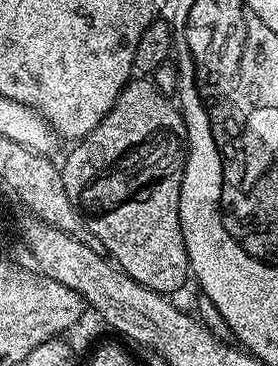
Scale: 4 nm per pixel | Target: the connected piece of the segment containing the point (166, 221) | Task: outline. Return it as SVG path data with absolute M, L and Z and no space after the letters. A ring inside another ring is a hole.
M129 81L108 115L73 145L76 147L62 162L60 174L66 196L80 213L103 253L138 284L172 296L190 278L188 253L180 231L180 189L188 133L177 103L169 95L158 92L152 81L136 81Z

